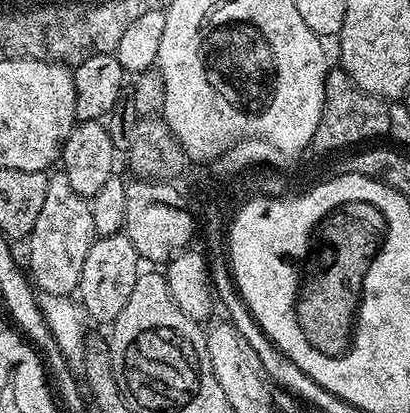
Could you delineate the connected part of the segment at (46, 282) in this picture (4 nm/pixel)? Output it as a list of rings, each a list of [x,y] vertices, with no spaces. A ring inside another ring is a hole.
[[[61,171],[52,172],[47,178],[45,204],[41,206],[41,215],[37,215],[37,223],[33,223],[31,236],[25,241],[25,265],[35,289],[40,294],[71,297],[79,288],[81,267],[85,267],[85,255],[89,255],[89,247],[93,247],[95,239],[93,215],[88,198],[73,191],[69,175]]]

